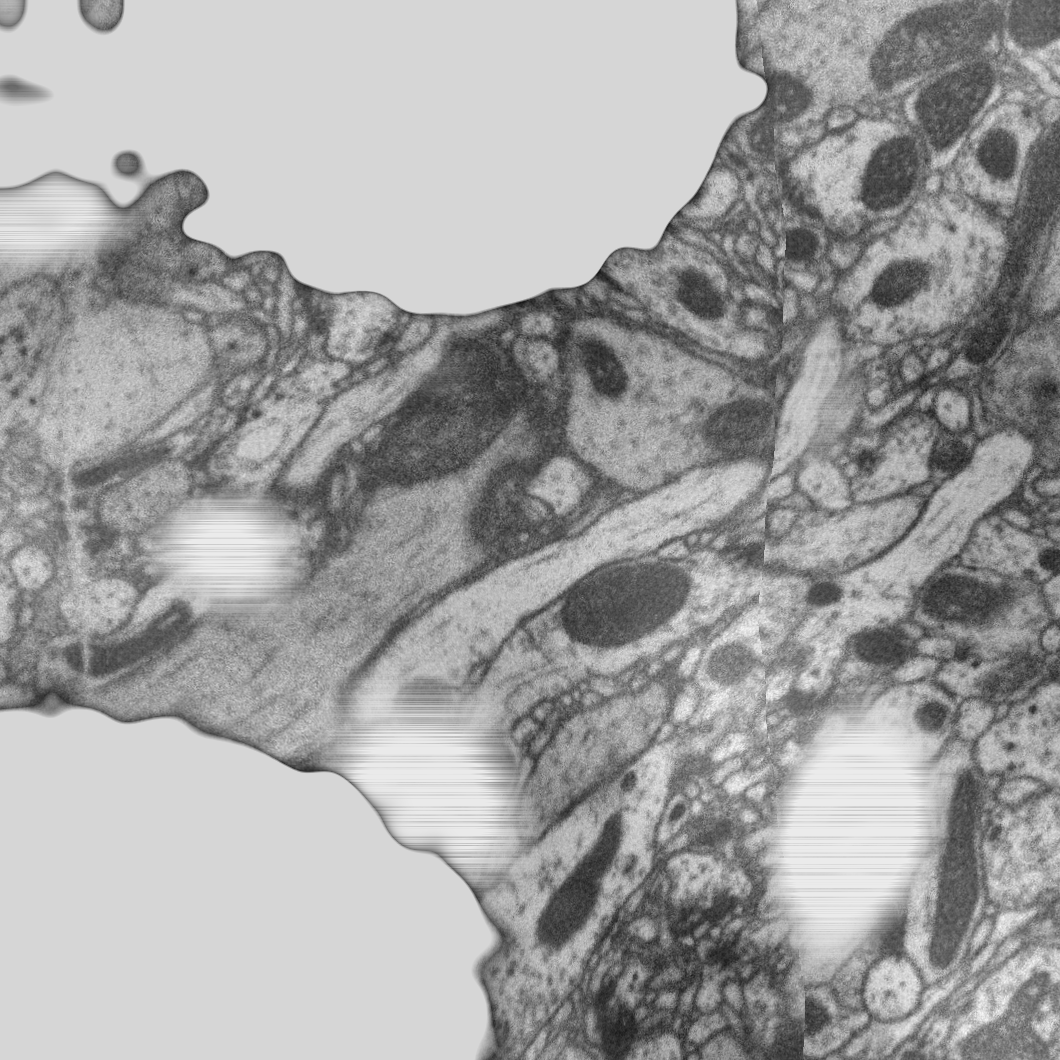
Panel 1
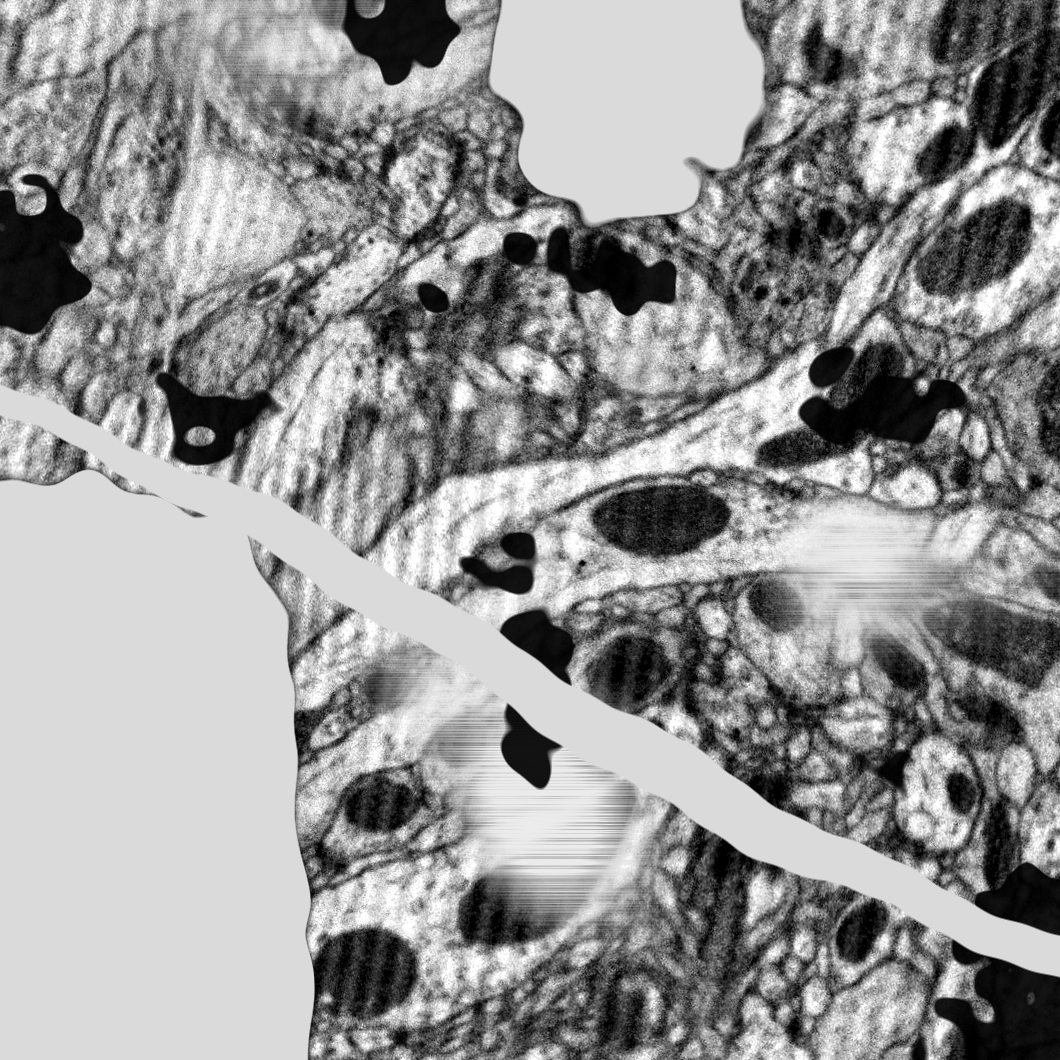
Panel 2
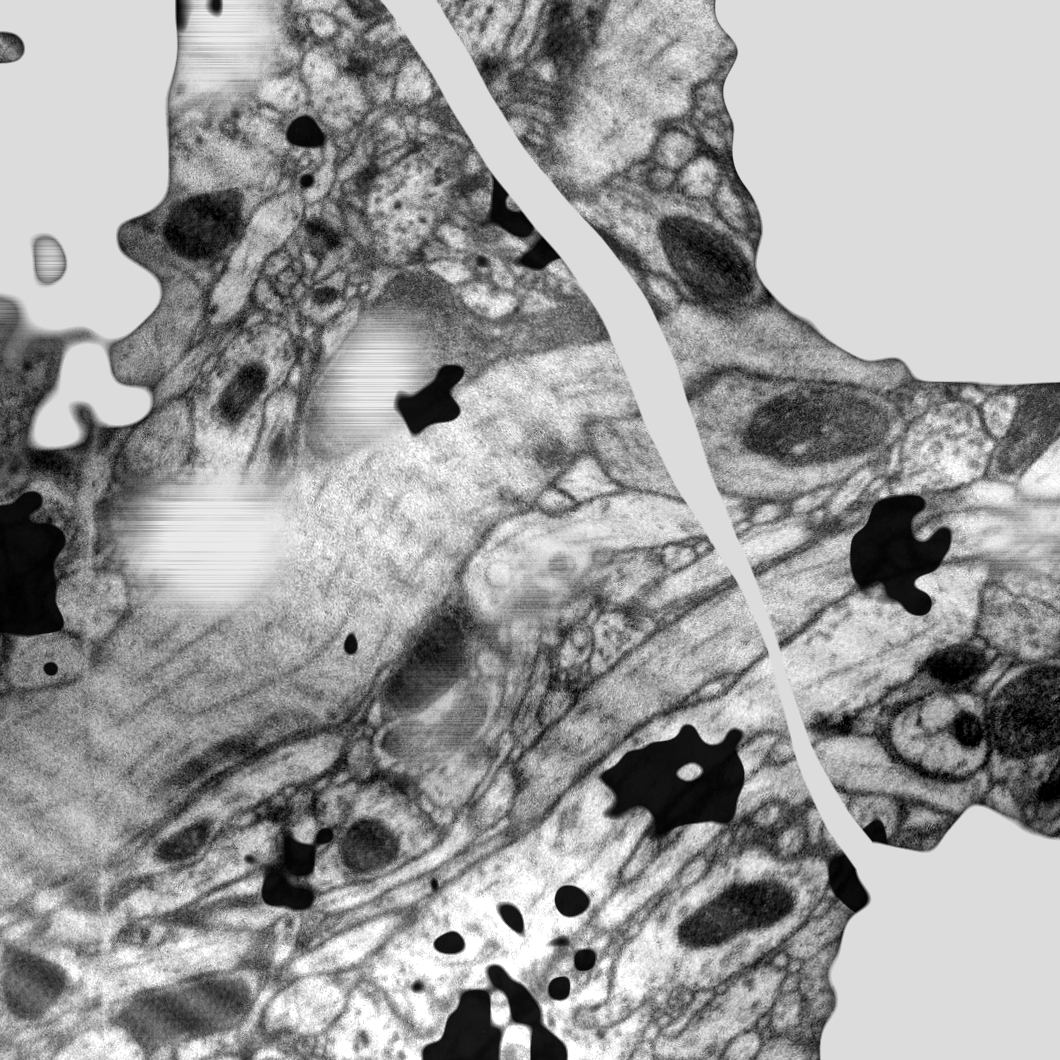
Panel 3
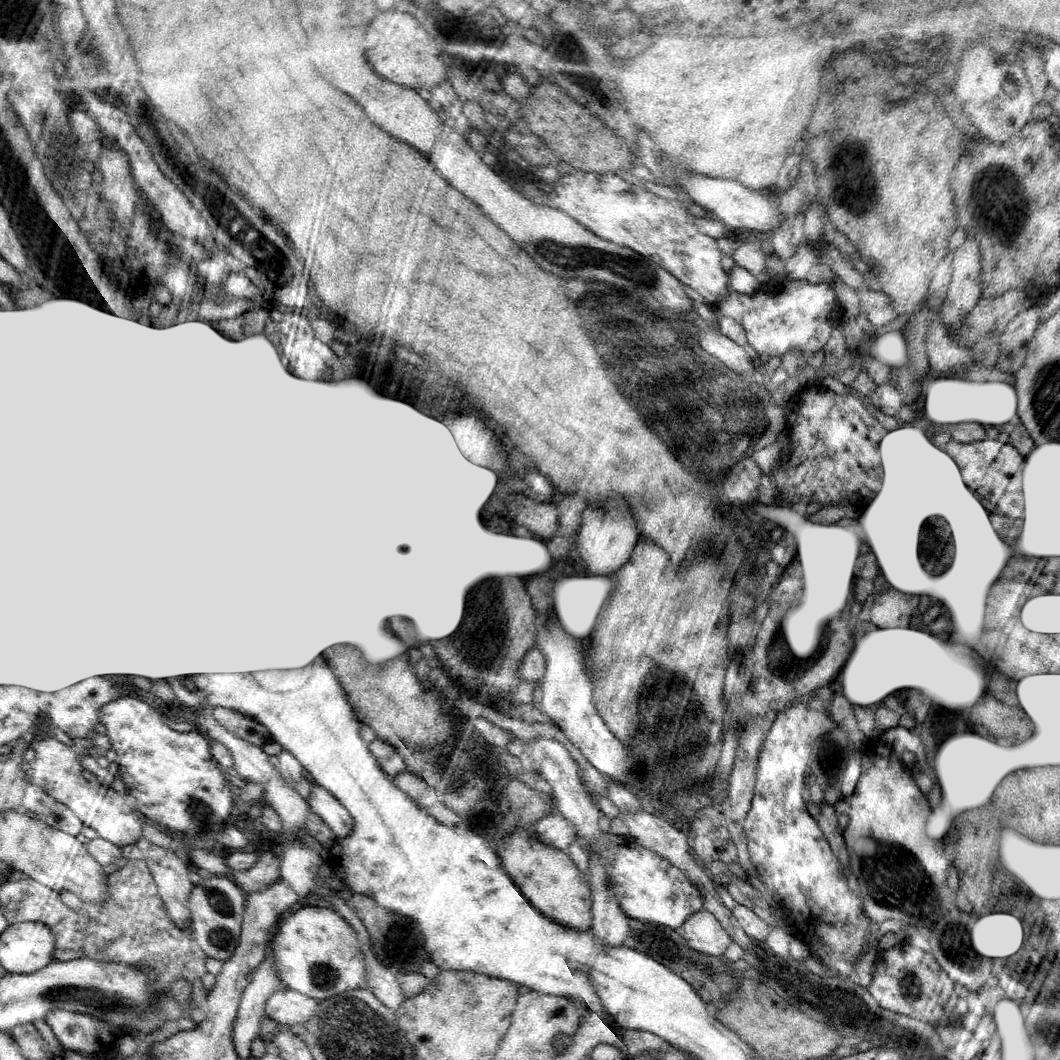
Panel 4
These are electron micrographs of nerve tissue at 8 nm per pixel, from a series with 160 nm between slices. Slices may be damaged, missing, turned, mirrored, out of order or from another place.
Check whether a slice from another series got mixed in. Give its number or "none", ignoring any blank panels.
none

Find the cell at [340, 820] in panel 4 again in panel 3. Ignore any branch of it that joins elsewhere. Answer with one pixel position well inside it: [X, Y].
[755, 755]

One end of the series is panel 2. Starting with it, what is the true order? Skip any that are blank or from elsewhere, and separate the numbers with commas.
2, 1, 4, 3

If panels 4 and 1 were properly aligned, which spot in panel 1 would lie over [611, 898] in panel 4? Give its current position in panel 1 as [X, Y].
[911, 476]

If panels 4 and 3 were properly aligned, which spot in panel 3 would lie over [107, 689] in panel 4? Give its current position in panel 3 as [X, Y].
[597, 993]

